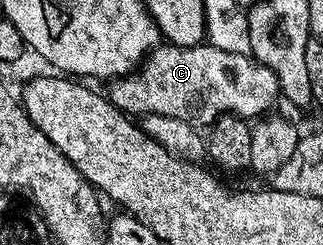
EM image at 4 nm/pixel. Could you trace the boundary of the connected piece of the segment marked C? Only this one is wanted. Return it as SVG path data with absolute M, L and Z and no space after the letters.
M166 43L160 44L147 54L139 68L126 77L116 77L110 82L111 104L128 115L148 115L168 117L184 121L196 127L214 126L215 122L230 115L235 119L259 119L268 112L267 108L280 96L279 84L269 71L269 67L259 64L246 54L233 54L218 50L214 45L202 44L193 47L177 47Z

